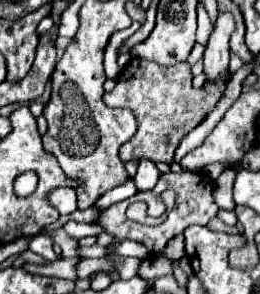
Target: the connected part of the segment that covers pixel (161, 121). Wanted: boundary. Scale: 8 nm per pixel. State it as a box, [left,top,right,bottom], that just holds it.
[104,59,226,165]

